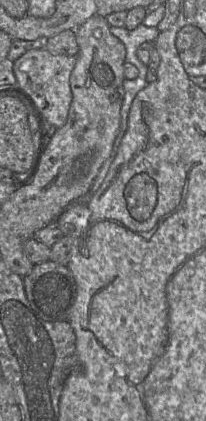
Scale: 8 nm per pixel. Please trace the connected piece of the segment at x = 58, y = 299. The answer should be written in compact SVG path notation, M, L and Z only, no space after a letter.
M52 260L35 264L23 281L29 304L39 318L52 323L69 322L76 283L68 265Z

